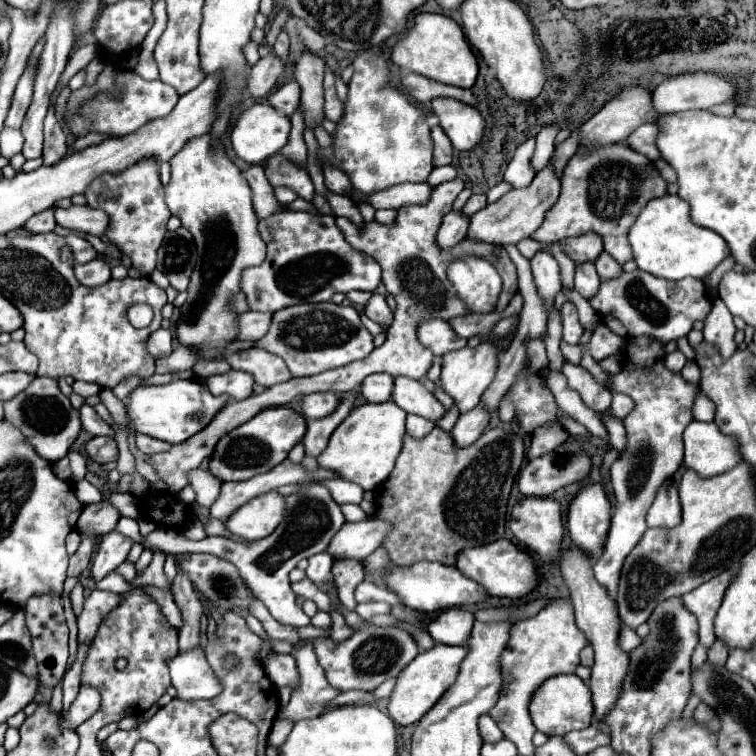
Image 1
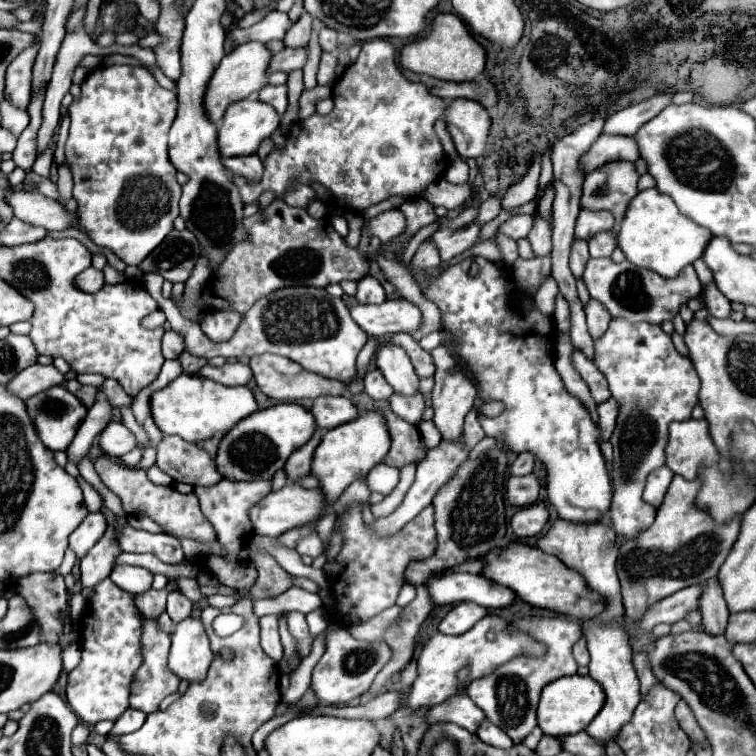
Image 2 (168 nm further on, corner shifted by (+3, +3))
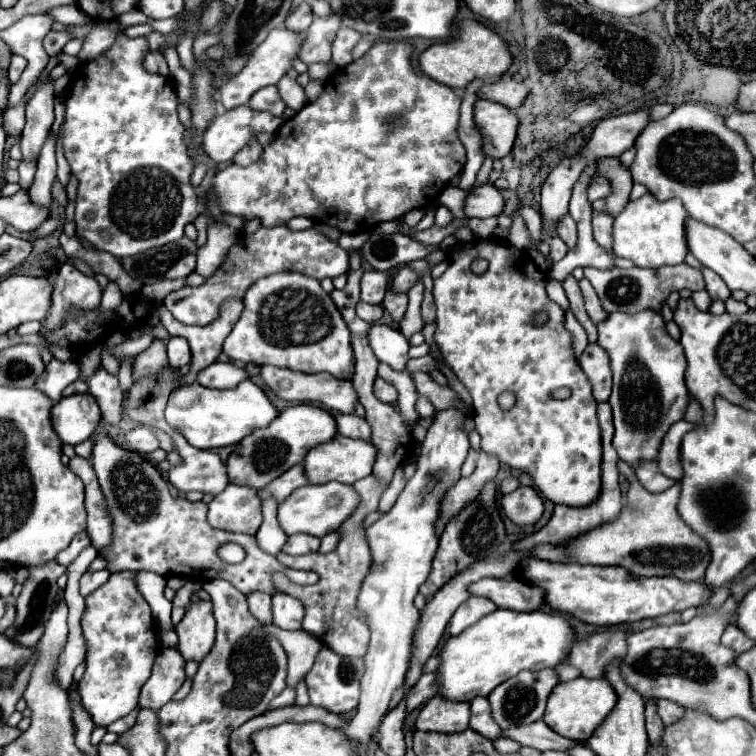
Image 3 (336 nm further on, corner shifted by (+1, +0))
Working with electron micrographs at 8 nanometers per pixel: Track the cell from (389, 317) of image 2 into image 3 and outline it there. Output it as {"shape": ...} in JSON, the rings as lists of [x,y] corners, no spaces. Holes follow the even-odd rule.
{"shape":[[[360,300],[360,302],[356,304],[356,314],[358,314],[362,320],[374,324],[374,322],[378,322],[378,320],[382,318],[382,306],[372,306],[372,304],[366,304],[366,302]]]}

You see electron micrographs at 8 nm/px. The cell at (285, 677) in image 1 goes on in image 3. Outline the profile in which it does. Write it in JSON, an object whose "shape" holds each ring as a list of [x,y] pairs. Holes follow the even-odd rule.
{"shape":[[[250,592],[246,598],[248,598],[250,612],[252,612],[258,620],[264,620],[264,624],[270,624],[270,622],[272,622],[270,594],[266,594],[266,592]]]}

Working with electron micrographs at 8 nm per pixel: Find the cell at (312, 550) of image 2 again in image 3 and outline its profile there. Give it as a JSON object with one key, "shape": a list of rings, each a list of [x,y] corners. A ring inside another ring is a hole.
{"shape":[[[292,534],[288,536],[286,544],[284,544],[284,552],[286,554],[308,554],[308,552],[316,552],[320,546],[320,538],[316,536],[310,536],[310,534]]]}

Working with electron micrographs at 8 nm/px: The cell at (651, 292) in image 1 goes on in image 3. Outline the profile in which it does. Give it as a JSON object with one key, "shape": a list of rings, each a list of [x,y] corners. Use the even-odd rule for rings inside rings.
{"shape":[[[678,264],[678,266],[662,266],[658,270],[650,268],[610,268],[610,270],[596,270],[596,268],[584,268],[586,278],[592,282],[602,308],[606,312],[640,312],[646,308],[660,310],[662,304],[666,302],[668,294],[672,290],[702,290],[704,288],[704,278],[698,268],[690,268],[688,264]]]}

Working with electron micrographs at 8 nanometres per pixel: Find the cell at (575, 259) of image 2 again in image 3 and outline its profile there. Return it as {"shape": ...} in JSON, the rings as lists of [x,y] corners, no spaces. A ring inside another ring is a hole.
{"shape":[[[570,214],[562,216],[556,222],[556,234],[568,244],[568,248],[574,248],[574,244],[576,244],[576,222],[572,220]]]}

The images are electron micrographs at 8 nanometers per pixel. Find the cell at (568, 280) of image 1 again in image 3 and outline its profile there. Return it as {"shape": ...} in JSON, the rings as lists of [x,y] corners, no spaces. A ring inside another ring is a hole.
{"shape":[[[638,110],[598,122],[588,146],[582,150],[590,162],[596,162],[602,156],[622,156],[628,148],[634,146],[634,140],[648,124],[648,112]]]}

